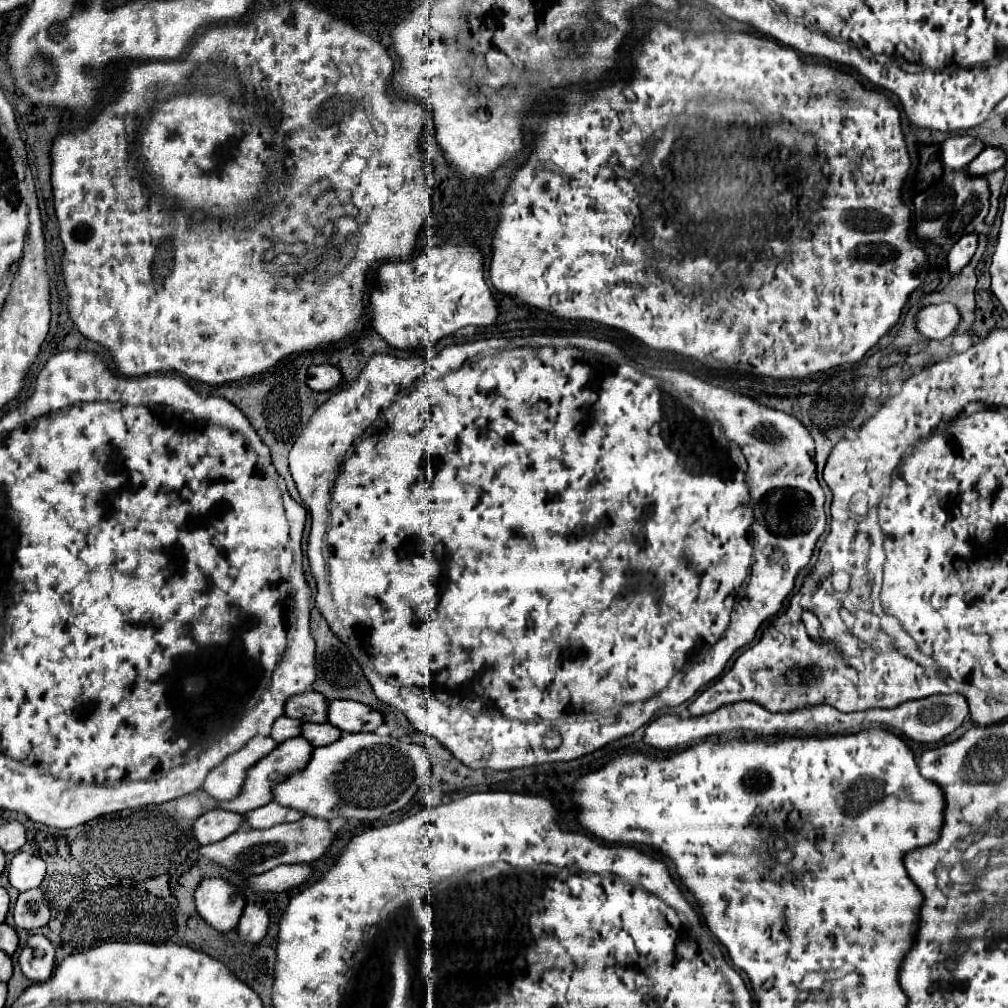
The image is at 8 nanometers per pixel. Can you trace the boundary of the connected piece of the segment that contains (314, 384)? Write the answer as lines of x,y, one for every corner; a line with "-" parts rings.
320,364
320,366
308,368
306,384
310,384
310,388
316,392
326,392
326,390
338,386
340,380
342,380
342,374
338,368
330,366
330,364

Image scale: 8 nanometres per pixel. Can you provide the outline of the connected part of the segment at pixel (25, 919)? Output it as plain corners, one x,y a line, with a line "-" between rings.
32,888
32,890
22,892
16,900
12,914
14,914
16,926
26,928
26,930
42,928
50,920
50,908
44,902
40,888

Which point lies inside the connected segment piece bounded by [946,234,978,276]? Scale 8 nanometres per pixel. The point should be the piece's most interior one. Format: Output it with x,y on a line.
960,254

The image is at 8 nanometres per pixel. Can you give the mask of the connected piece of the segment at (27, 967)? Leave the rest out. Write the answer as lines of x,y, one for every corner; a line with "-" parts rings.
34,934
28,938
18,962
28,980
46,982
54,970
54,946
46,940
46,936

